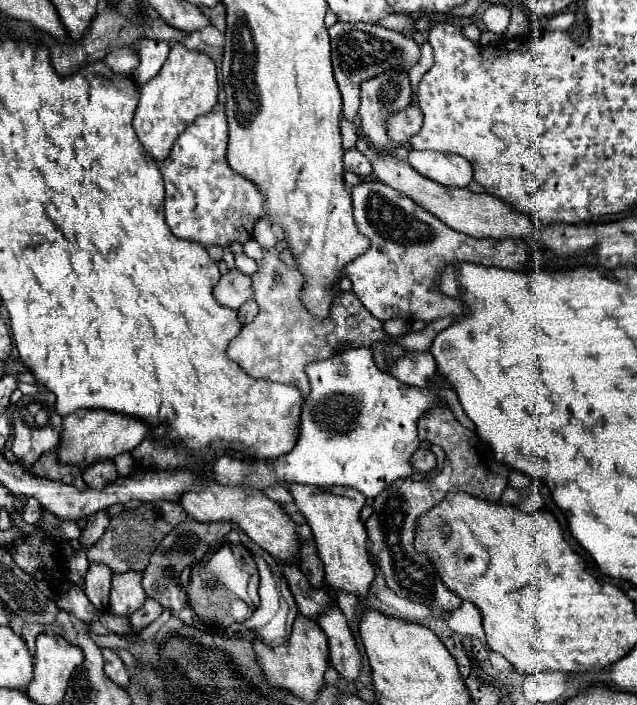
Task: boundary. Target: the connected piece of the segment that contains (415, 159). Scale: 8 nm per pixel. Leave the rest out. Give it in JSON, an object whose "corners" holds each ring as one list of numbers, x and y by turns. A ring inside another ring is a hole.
{"corners":[[411,149,409,163,423,177,447,187,467,187,473,181,473,167,461,155]]}

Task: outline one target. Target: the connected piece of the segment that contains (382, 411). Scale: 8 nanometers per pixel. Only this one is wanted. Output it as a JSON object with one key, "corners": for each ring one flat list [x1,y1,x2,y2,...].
{"corners":[[349,349,335,357,329,357,319,363,309,363,305,367,311,381,311,395,305,399,301,407,301,435,291,453,281,455,271,465,267,461,237,461,231,457,219,457,213,463,213,475,219,483,225,485,247,485,255,489,265,489,273,483,303,483,317,487,353,487,361,491,365,497,377,497,383,489,387,489,395,479,409,477,413,473,409,459,413,451,419,447,417,437,417,419,435,403,441,401,437,391,433,389,437,381,431,381,427,387,403,385,391,373,381,371,375,361,371,349]]}

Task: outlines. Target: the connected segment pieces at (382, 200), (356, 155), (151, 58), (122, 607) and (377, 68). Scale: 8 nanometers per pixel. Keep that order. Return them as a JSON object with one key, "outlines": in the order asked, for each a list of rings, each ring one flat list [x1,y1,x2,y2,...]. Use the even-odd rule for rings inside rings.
{"outlines":[[[361,181,359,185,351,187,351,199,353,199,353,213,355,213,355,225,361,235,365,235,371,245,369,249,349,261,345,265,345,275,353,283,353,291,359,297,359,301,365,305,365,309,381,319,405,319,405,321,435,321,441,317,465,317,469,311,467,305,457,297,447,297,441,287,439,279,443,271,459,261,469,261,485,267,503,267,511,271,525,271,527,267,527,245,521,239,475,239,469,235,463,235,459,231,453,231,443,221,439,221,433,213,425,211,421,205,411,201,411,197,403,195,401,191,395,191,393,187,381,183,381,181]],[[357,149,345,151,345,155,343,155,343,167,345,167,345,171,351,171,351,173,359,175,361,179,367,179,367,177,373,175,371,161,363,153,359,153]],[[143,37,139,43,135,43,135,49,139,49,139,57,141,57,141,63,139,67,133,71,133,79,143,85,147,83,149,79,155,77,155,73,163,67,171,47,167,41,157,41,157,39,149,39,149,37]],[[127,571,113,575,111,605,109,609,119,615,131,615,145,601,145,591,141,587,141,573]],[[335,23,329,27,329,37,333,73,343,95,343,117,351,123,359,123,359,89,363,81,369,81,389,69,409,69,417,65,421,57,421,49,415,39,371,23]]]}

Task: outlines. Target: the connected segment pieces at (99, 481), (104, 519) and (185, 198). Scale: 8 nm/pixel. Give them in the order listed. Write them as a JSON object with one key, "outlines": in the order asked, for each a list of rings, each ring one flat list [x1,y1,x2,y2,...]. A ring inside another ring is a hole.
{"outlines":[[[95,461,93,465,87,465,83,469,83,481,91,487,91,489,105,489,107,485,111,485,115,479,119,477,115,463,113,461]],[[103,509,101,513,95,513,95,515,87,517,87,527,85,527,83,533,81,533,81,543,83,543,83,547,85,547,85,549,91,547,91,545,105,533,107,525,109,525,109,513,107,513,105,509]],[[213,109,207,115,201,115,189,125,183,135,175,141,169,157,159,163,159,171,165,181,165,221,169,229,181,239,195,239,203,245,229,245,231,241,245,243,251,239,253,225,263,213,265,195,263,191,249,181,247,177,233,171,227,163,227,139,229,139,229,123,225,109]]]}

